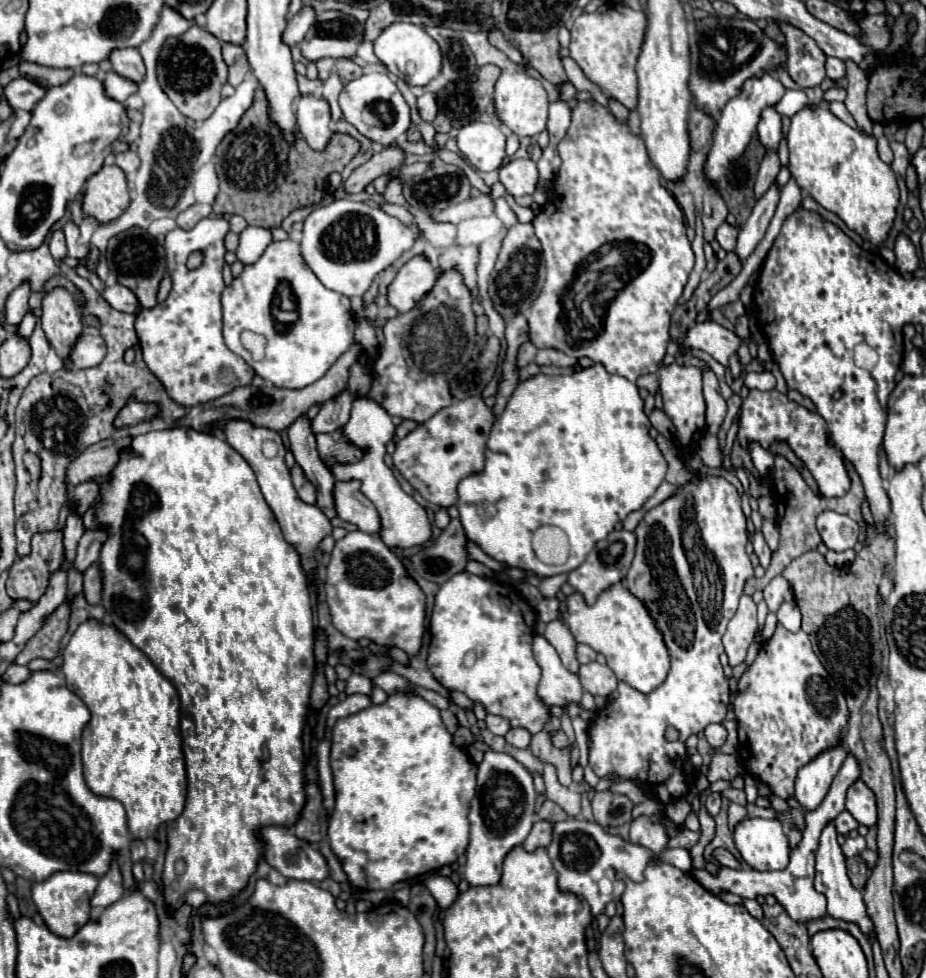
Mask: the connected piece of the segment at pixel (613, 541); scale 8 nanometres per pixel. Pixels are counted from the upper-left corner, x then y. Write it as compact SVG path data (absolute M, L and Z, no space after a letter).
M626 530L610 532L606 540L596 544L596 548L588 554L586 562L568 574L568 584L574 588L574 592L578 592L584 598L584 602L588 606L592 606L598 600L598 594L602 594L606 588L610 588L626 578L626 572L634 558L634 546L636 546L634 532L626 532Z

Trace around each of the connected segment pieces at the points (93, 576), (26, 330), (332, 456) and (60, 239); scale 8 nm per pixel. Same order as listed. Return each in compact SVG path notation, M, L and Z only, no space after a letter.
M94 564L84 572L84 596L86 596L86 602L100 604L100 590L102 590L100 572L98 572L98 564Z
M28 312L28 314L24 316L24 320L20 322L16 334L18 334L20 338L30 338L30 334L32 334L32 330L34 330L34 324L36 324L36 318Z
M342 430L330 432L330 434L318 434L318 452L320 458L332 466L334 462L356 462L362 458L362 450L348 444L342 436Z
M56 230L50 238L50 252L56 260L64 258L66 256L66 240L64 240L64 234L60 230Z

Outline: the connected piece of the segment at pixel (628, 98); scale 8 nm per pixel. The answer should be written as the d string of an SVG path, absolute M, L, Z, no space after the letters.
M606 2L592 14L580 14L570 30L570 58L582 68L584 76L598 86L598 90L612 100L618 100L628 110L636 108L638 84L636 84L636 58L640 54L642 38L646 30L644 12L636 12L622 2Z

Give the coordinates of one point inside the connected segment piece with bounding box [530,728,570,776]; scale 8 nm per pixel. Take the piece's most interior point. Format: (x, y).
(541, 747)

